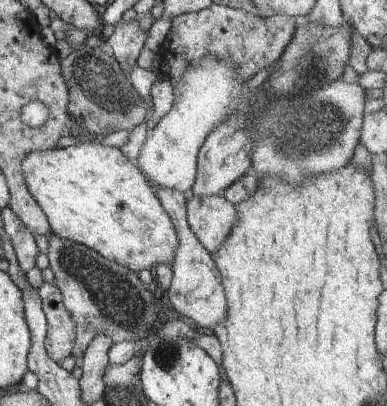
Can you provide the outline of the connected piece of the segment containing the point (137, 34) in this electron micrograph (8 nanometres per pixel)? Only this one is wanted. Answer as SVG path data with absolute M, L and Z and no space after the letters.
M139 19L134 22L120 21L115 26L115 31L107 40L113 49L117 65L129 79L129 73L137 65L137 58L144 47L147 32L139 26Z

